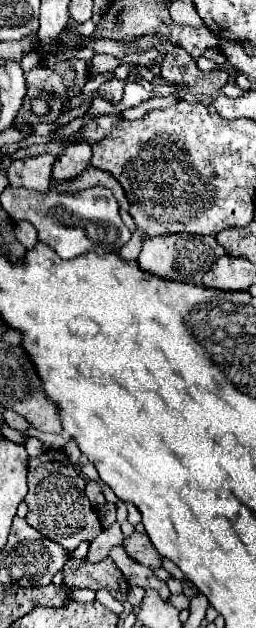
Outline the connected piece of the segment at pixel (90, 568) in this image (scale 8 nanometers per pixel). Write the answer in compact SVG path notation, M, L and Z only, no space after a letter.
M112 558L102 562L68 560L64 566L64 582L72 588L90 588L94 592L106 588L120 602L124 602L128 592L128 582Z

